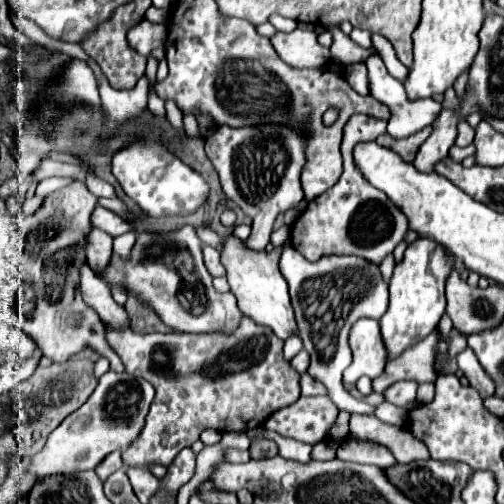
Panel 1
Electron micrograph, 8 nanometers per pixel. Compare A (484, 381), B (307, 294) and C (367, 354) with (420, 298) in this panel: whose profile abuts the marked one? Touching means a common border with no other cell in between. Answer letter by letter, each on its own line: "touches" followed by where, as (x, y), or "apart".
A: apart
B: touches (388, 301)
C: touches (382, 340)

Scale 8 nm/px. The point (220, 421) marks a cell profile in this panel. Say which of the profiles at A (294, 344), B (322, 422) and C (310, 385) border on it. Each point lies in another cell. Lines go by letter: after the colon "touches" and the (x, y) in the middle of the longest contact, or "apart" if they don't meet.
A: touches (283, 354)
B: touches (280, 409)
C: touches (299, 386)

